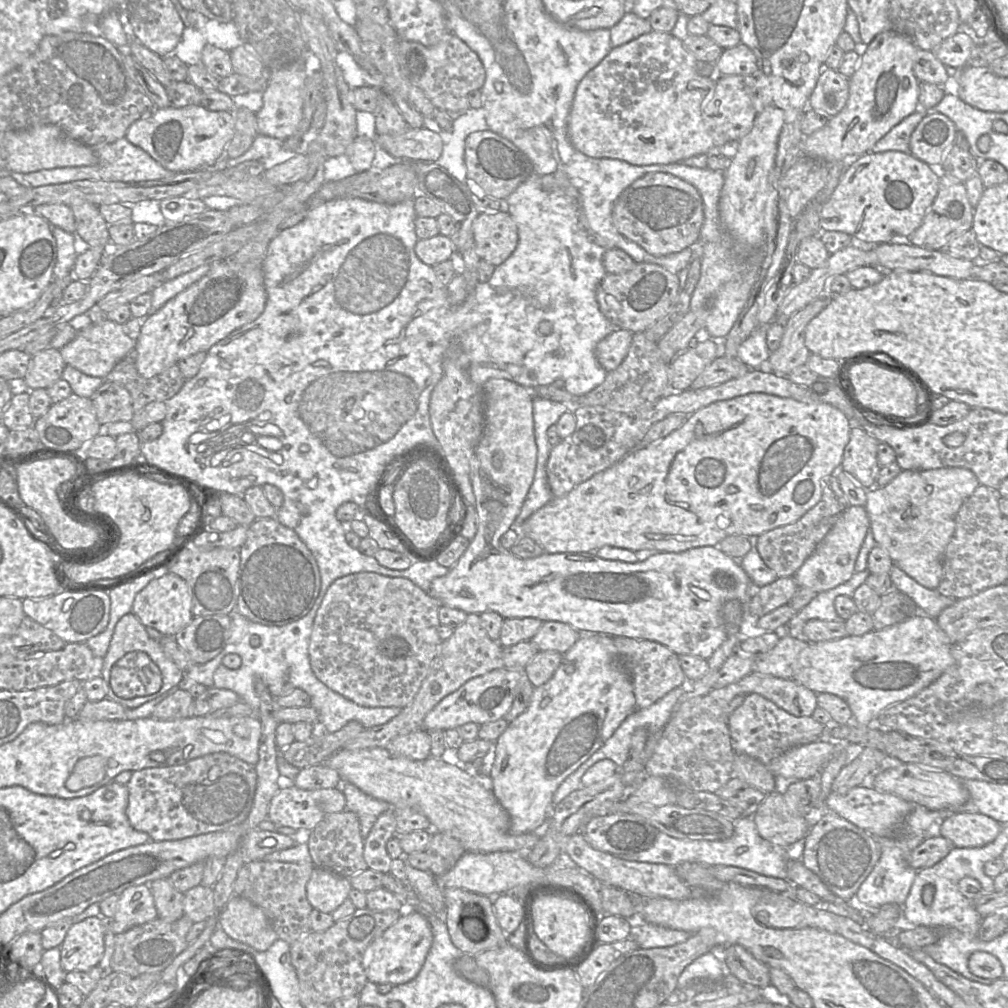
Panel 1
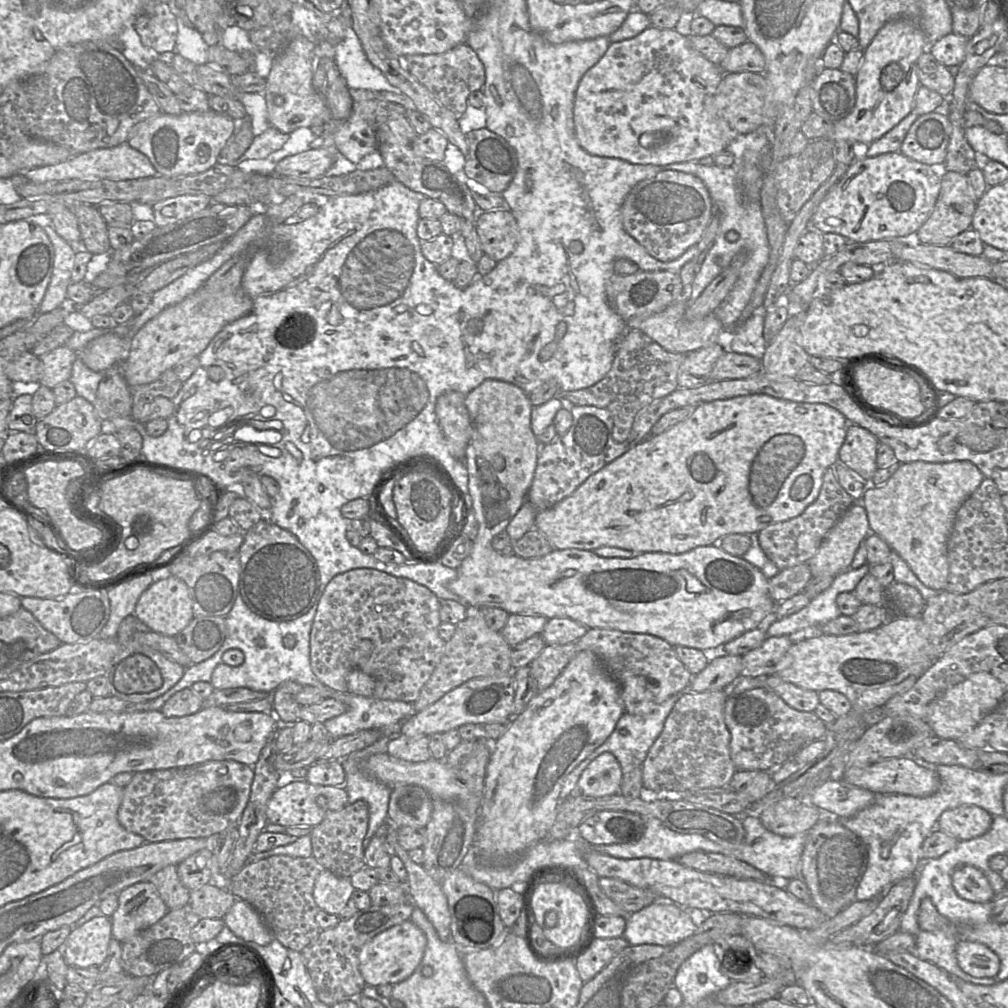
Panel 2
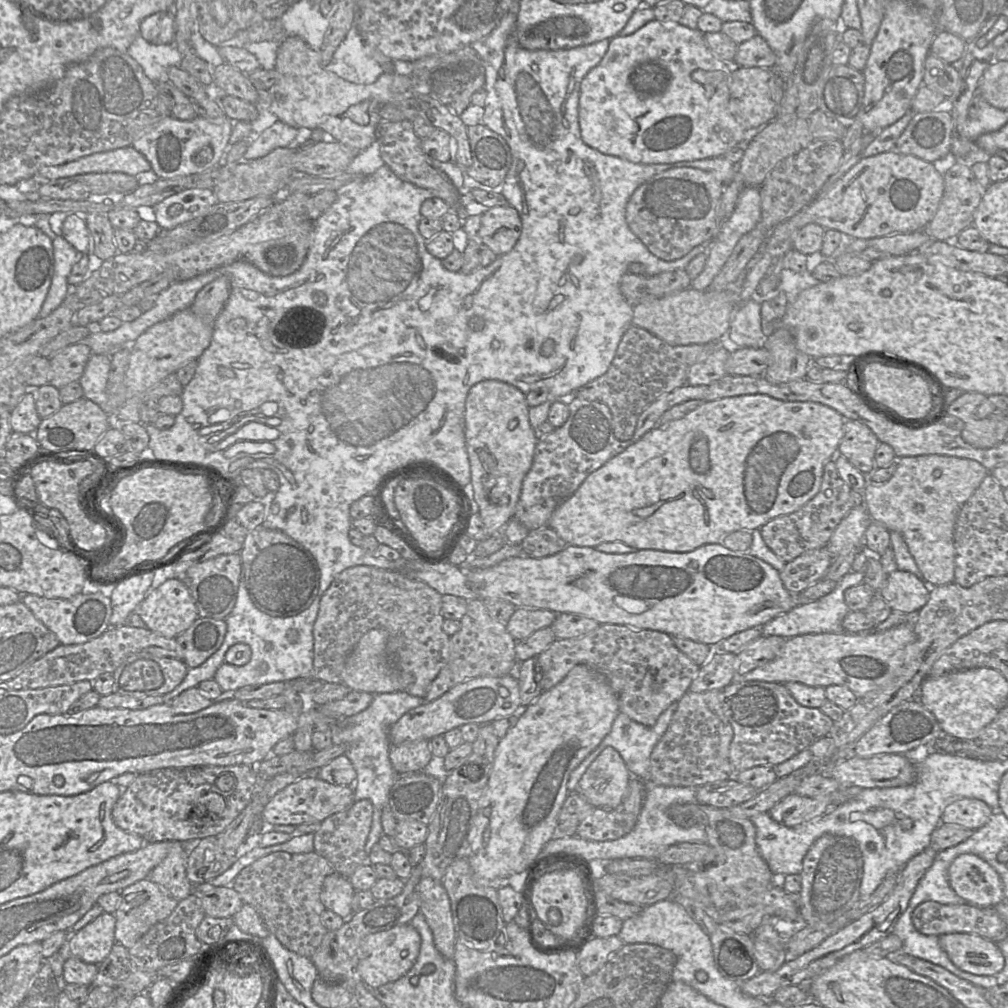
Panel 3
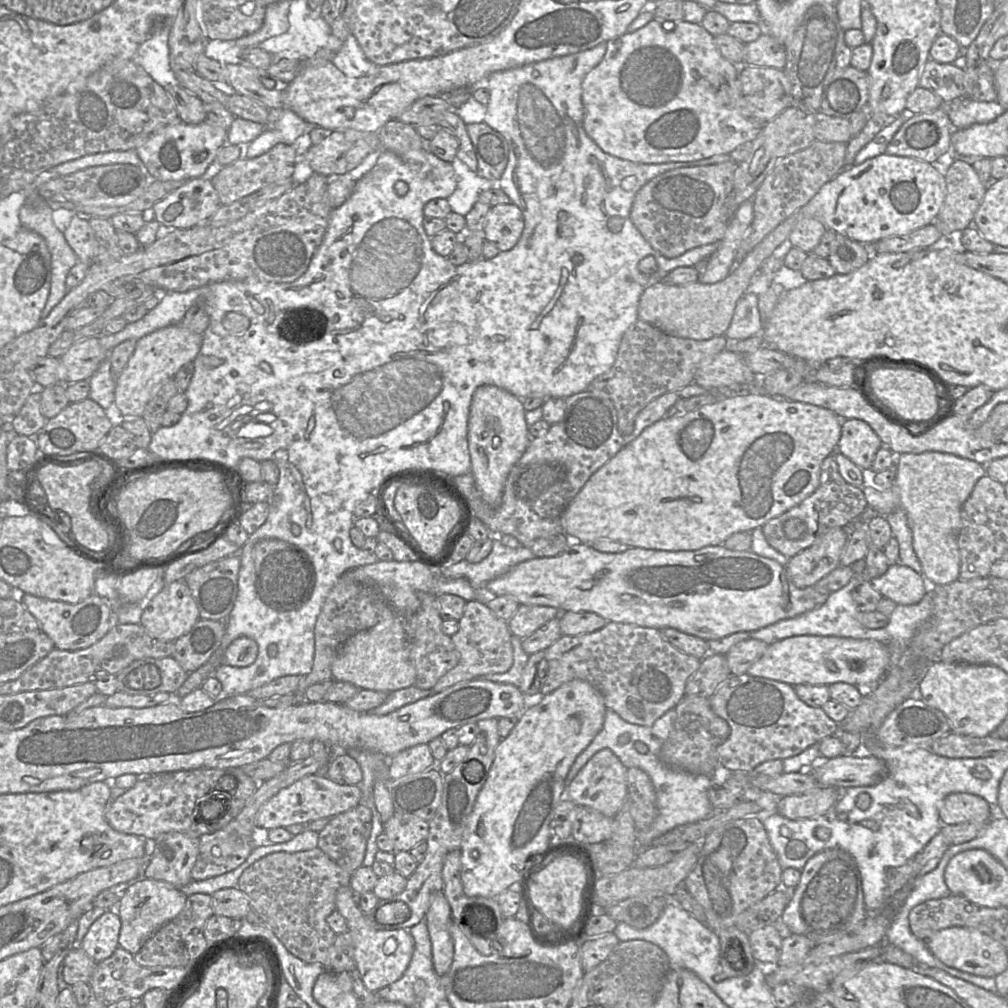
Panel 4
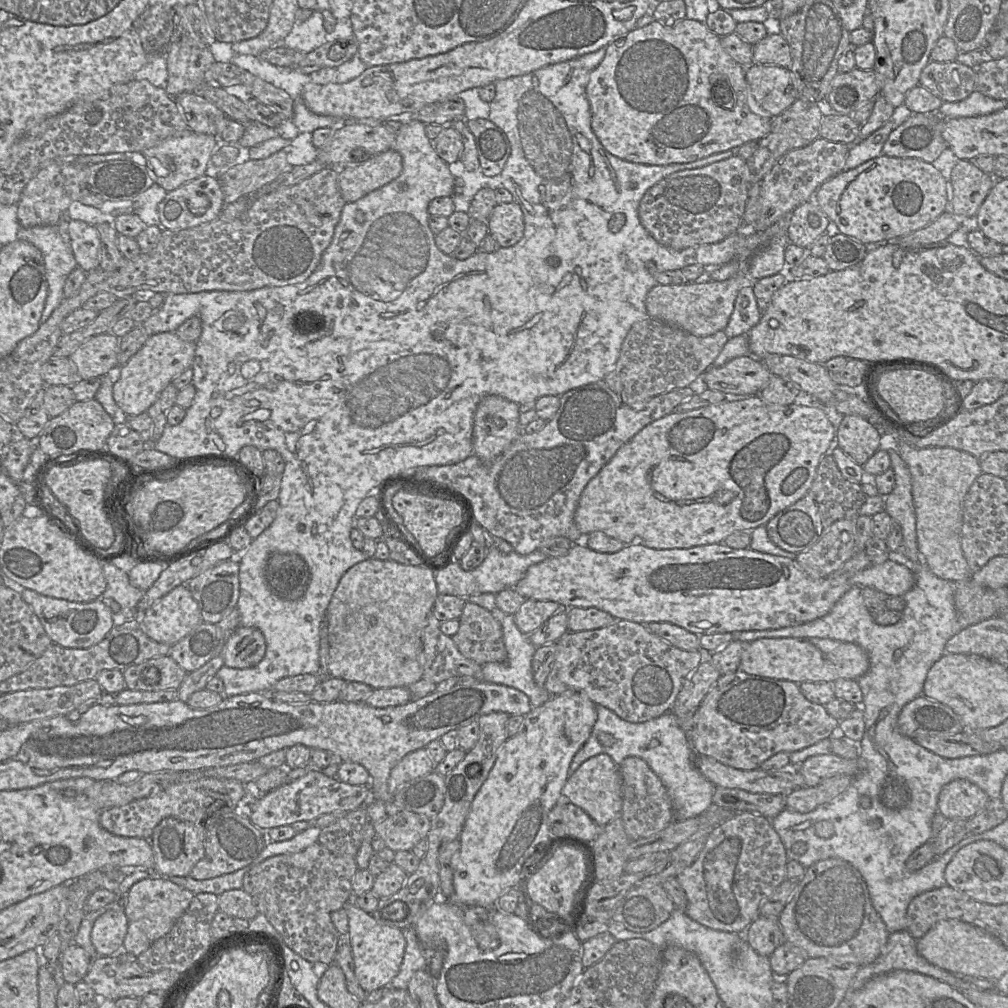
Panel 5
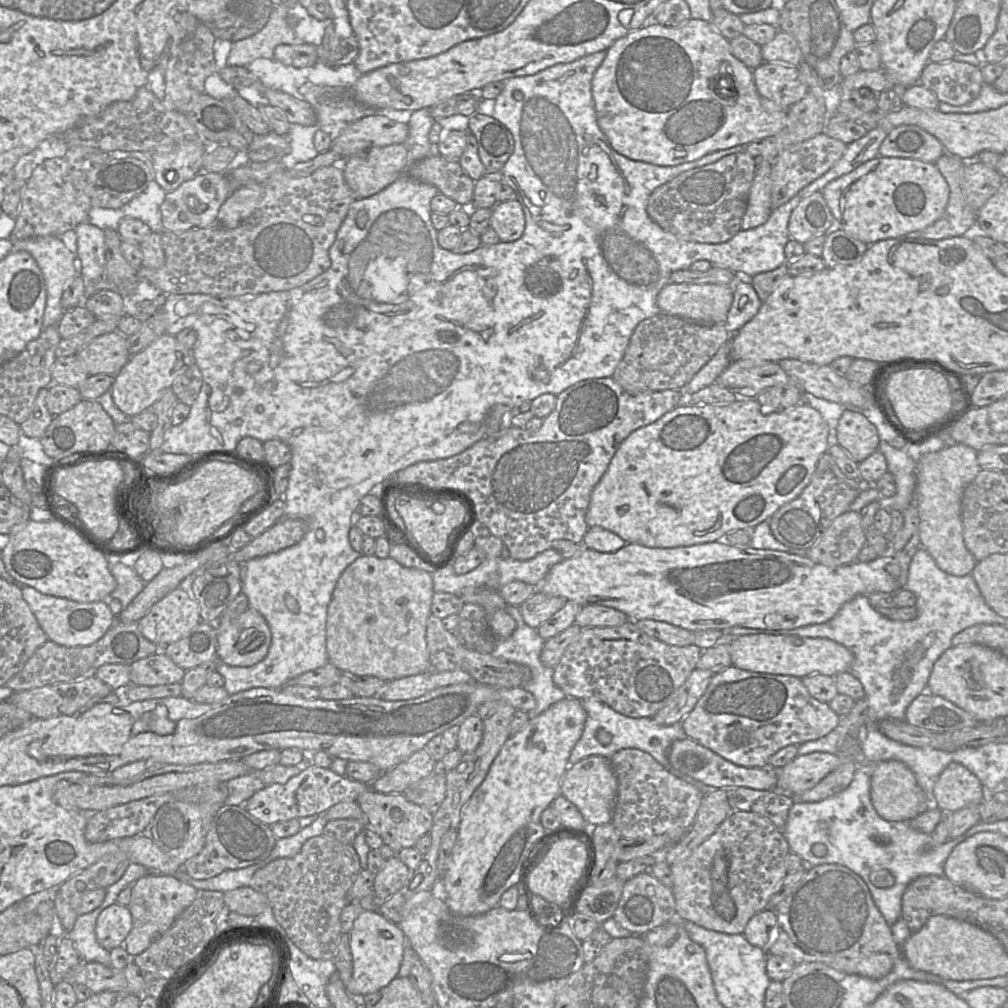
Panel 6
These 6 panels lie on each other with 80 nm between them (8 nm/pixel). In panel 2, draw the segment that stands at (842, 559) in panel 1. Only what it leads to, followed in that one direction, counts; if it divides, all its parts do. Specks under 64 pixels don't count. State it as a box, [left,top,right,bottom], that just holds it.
[809,502,871,577]

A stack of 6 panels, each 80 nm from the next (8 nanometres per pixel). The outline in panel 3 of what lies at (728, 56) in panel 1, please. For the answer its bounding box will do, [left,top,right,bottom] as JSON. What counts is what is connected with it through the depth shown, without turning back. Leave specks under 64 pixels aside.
[733,34,776,68]

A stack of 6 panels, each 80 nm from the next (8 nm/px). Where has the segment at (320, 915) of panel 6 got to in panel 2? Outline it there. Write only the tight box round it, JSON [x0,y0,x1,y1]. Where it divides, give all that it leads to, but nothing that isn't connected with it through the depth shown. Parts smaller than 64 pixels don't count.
[227,855,325,952]

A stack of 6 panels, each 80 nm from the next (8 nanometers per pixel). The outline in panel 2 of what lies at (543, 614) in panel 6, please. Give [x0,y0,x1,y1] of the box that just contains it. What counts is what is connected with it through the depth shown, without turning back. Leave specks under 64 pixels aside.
[501,614,548,646]

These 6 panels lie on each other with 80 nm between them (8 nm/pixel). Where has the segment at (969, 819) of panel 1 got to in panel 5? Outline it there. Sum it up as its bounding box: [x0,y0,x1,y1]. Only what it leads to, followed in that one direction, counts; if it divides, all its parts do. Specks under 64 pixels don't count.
[938,779,989,820]

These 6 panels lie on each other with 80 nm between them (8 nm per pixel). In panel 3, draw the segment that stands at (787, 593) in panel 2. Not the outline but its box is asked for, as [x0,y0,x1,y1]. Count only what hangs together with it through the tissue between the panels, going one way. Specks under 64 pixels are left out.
[780,547,833,594]

